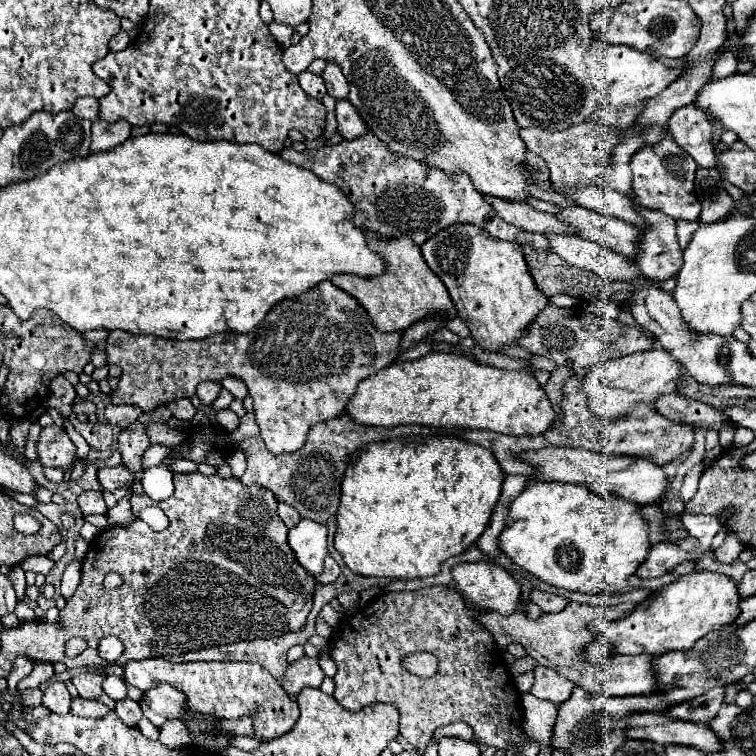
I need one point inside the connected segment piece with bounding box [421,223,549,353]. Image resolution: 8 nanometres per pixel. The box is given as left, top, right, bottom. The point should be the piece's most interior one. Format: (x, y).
(488, 279)

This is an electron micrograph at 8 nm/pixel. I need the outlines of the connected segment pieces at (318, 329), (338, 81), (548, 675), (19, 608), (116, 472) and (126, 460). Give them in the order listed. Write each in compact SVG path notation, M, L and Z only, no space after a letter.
M323 281L313 291L275 305L249 335L217 333L201 341L173 341L151 335L133 335L119 329L111 331L105 341L105 353L109 363L119 365L123 371L119 389L111 395L111 401L115 405L139 405L143 411L153 411L171 401L193 397L201 381L221 383L227 375L237 377L247 385L253 399L257 425L267 449L275 455L293 453L305 443L305 435L315 423L339 417L345 411L347 401L361 379L393 363L399 353L401 335L403 333L379 333L373 329L365 309L361 309L351 295L337 289L331 281Z
M327 63L327 69L323 73L323 79L325 79L325 85L327 85L327 93L333 99L337 99L337 101L347 99L347 95L349 95L349 83L347 83L343 71L339 69L339 65Z
M539 665L539 667L533 669L533 675L535 675L535 683L531 687L531 693L539 699L553 701L555 705L567 701L573 687L575 687L573 681L561 677L557 671L553 671L549 667Z
M18 602L16 604L14 612L21 622L32 621L36 618L34 610L23 602Z
M123 465L103 467L103 469L99 469L97 477L99 477L99 483L101 483L105 489L109 489L109 491L115 491L115 489L119 489L119 487L129 489L129 487L135 483L135 475L131 475L127 469L123 469Z
M133 423L127 429L123 429L119 433L117 439L117 449L121 453L121 463L133 471L133 473L141 473L143 465L141 465L141 457L143 453L151 447L151 439L147 437L147 425L143 423Z

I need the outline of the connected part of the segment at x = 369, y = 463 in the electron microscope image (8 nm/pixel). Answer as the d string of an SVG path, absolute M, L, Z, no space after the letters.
M411 437L411 439L401 439L401 441L381 441L381 443L369 443L357 457L351 457L343 483L341 483L341 499L339 499L339 511L335 515L337 519L337 533L335 533L335 549L341 553L345 565L363 577L387 577L387 579L421 579L427 575L437 575L439 567L445 559L455 557L465 553L471 543L475 543L485 527L489 525L493 507L501 495L501 483L503 475L501 469L489 453L489 449L481 449L479 445L473 445L469 441L453 439L453 437Z

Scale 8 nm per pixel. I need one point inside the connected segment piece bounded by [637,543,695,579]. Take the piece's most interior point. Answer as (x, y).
(662, 558)

